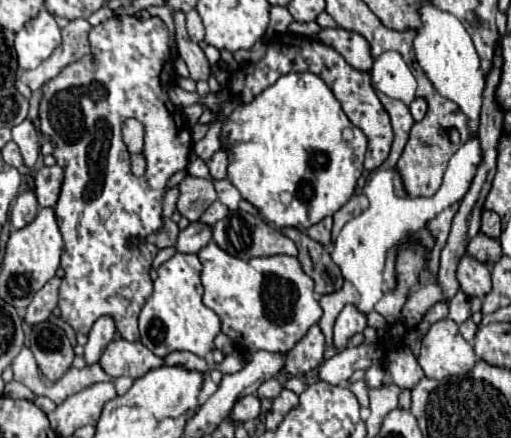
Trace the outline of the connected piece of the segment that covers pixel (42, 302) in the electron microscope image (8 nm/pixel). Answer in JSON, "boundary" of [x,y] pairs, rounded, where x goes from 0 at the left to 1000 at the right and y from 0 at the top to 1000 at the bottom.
{"boundary":[[[108,630],[100,635],[61,685],[61,694],[53,699],[53,717],[49,717],[49,735],[53,740],[76,740],[76,735],[88,735],[104,703],[112,699],[112,662],[115,662],[115,648],[119,648],[119,635]]]}

